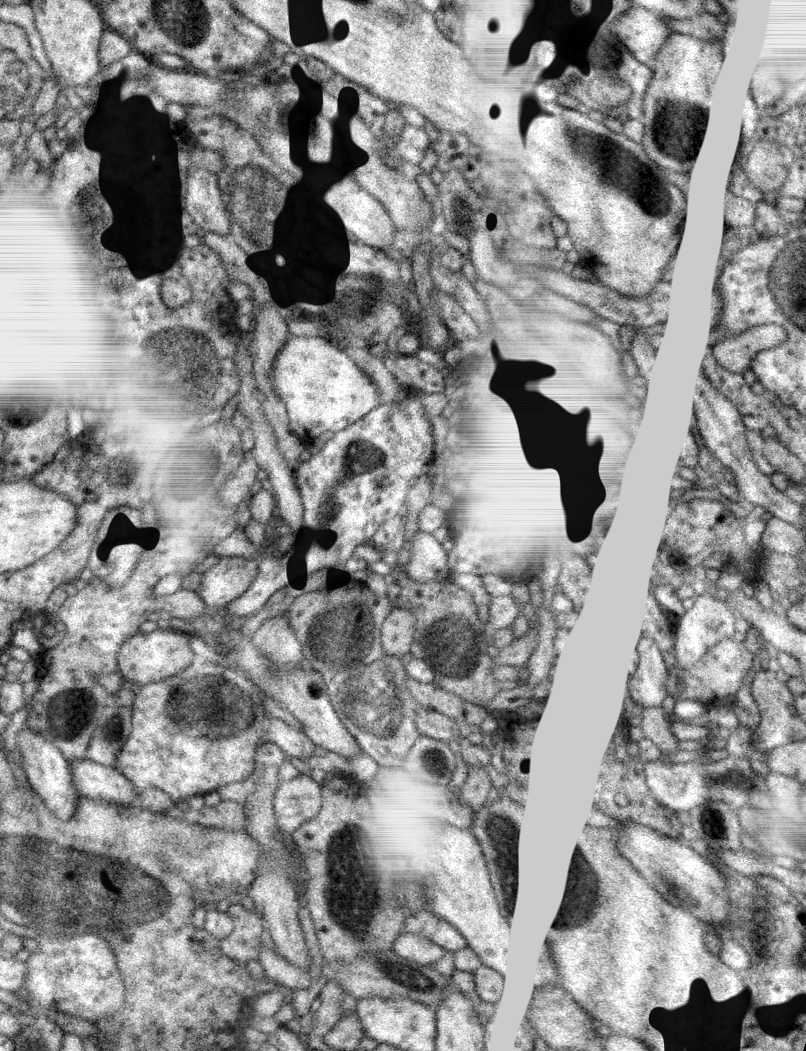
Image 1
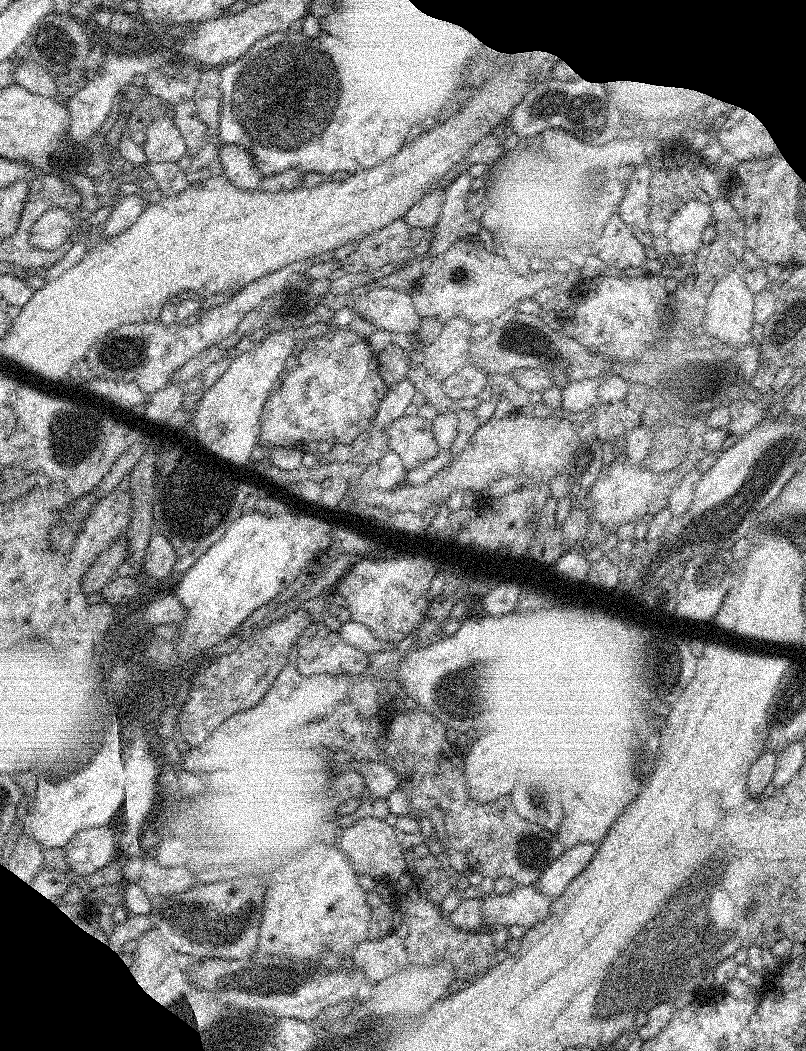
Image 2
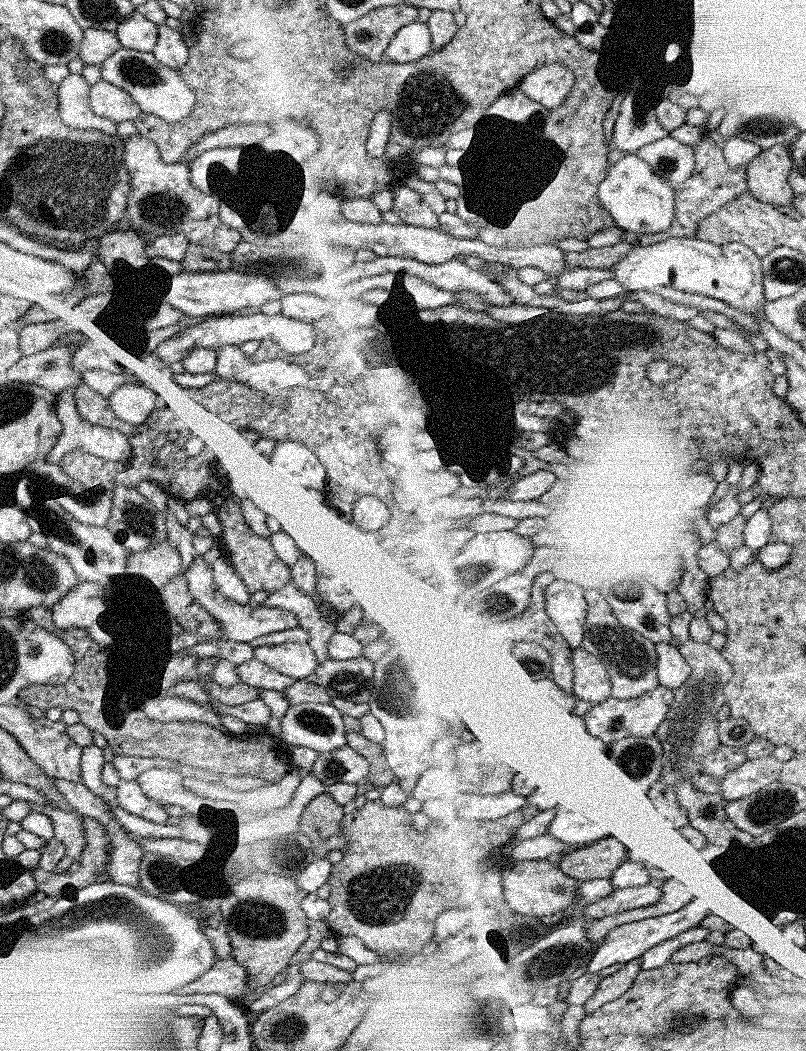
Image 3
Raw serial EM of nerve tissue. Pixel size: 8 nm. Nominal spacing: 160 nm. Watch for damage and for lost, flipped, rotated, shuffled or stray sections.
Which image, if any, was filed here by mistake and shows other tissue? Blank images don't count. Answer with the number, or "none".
3

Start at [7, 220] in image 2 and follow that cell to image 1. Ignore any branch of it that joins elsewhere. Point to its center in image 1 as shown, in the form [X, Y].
[643, 32]

